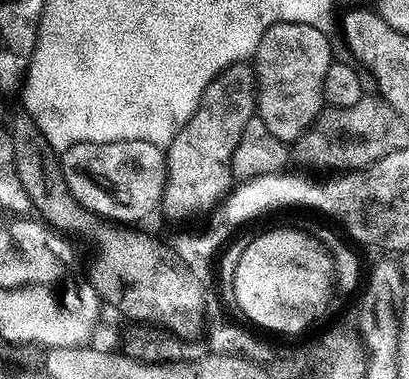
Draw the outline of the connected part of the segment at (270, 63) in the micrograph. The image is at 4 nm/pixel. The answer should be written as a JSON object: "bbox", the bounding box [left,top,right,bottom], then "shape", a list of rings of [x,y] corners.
{"bbox":[252,23,332,143],"shape":[[[276,23],[264,31],[252,58],[254,75],[258,78],[256,115],[276,139],[287,143],[299,141],[321,115],[324,75],[332,60],[330,39],[304,23]]]}

